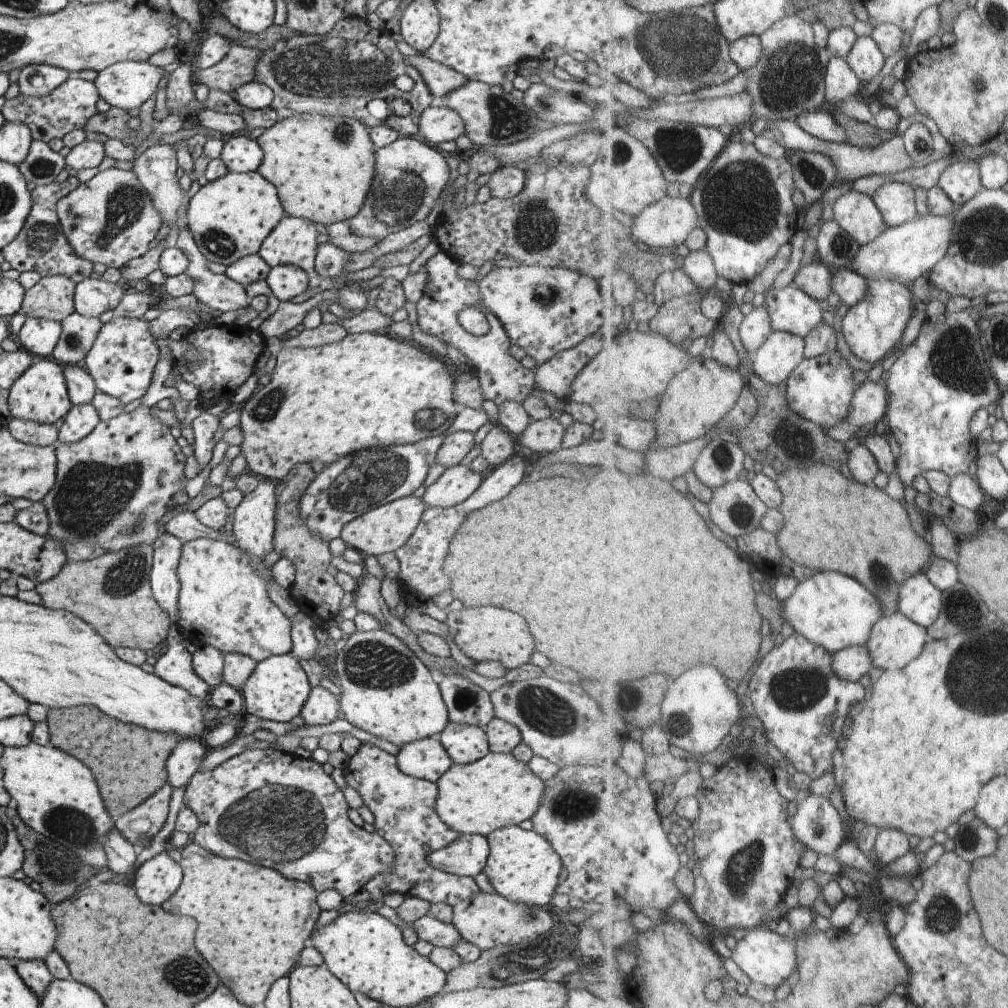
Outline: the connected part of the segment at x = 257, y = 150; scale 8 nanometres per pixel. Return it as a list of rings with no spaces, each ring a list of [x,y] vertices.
[[[248,133],[231,135],[225,139],[219,157],[230,171],[235,173],[254,172],[262,164],[263,150]]]

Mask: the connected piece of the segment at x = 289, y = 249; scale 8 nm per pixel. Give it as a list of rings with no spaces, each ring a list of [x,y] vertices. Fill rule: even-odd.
[[[284,215],[280,222],[274,227],[274,230],[270,231],[270,234],[266,237],[266,240],[261,244],[259,255],[269,264],[270,267],[278,265],[294,265],[299,266],[302,270],[306,271],[308,275],[308,295],[312,298],[314,294],[319,294],[324,291],[329,291],[340,286],[344,286],[347,282],[364,280],[368,281],[374,277],[380,275],[382,268],[378,266],[370,266],[355,272],[350,272],[346,277],[334,276],[334,278],[328,278],[326,276],[320,276],[315,270],[315,258],[317,255],[317,248],[322,241],[322,237],[319,232],[316,231],[316,226],[311,220],[291,217]]]

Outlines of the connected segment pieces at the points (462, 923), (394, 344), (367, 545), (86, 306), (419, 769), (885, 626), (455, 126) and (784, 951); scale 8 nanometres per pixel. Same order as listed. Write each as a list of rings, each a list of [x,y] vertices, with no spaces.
[[[481,890],[473,899],[459,902],[453,908],[451,923],[458,929],[462,939],[475,944],[481,951],[498,945],[523,947],[526,942],[536,940],[540,934],[546,934],[554,926],[550,907],[515,903],[498,893],[485,893]]]
[[[386,331],[380,333],[347,333],[340,342],[323,344],[317,347],[283,348],[277,355],[277,363],[273,369],[270,382],[264,386],[259,386],[252,396],[243,403],[243,408],[240,411],[240,426],[245,437],[240,447],[246,457],[247,468],[260,479],[276,483],[281,481],[292,470],[294,465],[300,463],[311,464],[311,462],[320,461],[327,465],[342,455],[347,455],[354,451],[364,451],[371,446],[379,444],[380,446],[410,444],[444,435],[451,428],[454,419],[460,412],[460,407],[454,403],[454,398],[452,397],[457,379],[456,371],[448,361],[413,341],[403,340]]]
[[[408,495],[398,500],[383,504],[369,510],[356,517],[354,520],[344,525],[341,532],[341,539],[347,544],[348,548],[356,548],[364,552],[366,556],[380,556],[386,552],[395,552],[406,541],[420,524],[422,513],[427,509],[427,504],[420,497]]]
[[[86,278],[75,286],[75,312],[82,316],[99,317],[112,309],[131,287],[124,283],[109,283],[96,278]]]
[[[432,737],[405,744],[395,757],[405,775],[433,783],[454,763],[442,743]]]
[[[898,611],[875,626],[868,646],[876,667],[898,670],[920,657],[933,639],[929,628]]]
[[[436,103],[424,109],[419,120],[418,135],[428,144],[456,140],[466,132],[462,117],[451,108]]]
[[[768,925],[753,929],[738,942],[732,955],[733,960],[750,976],[752,981],[778,988],[799,970],[798,936],[790,939],[786,935],[770,930]]]

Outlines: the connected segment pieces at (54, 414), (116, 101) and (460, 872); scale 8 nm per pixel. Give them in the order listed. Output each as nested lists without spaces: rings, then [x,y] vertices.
[[[36,358],[34,364],[27,368],[9,388],[8,406],[13,418],[41,425],[53,425],[58,420],[62,420],[73,405],[65,380],[62,366],[52,360]]]
[[[124,61],[98,71],[94,81],[100,98],[128,112],[154,96],[163,76],[164,69],[148,61]]]
[[[461,834],[447,847],[429,854],[426,860],[439,871],[467,878],[483,872],[489,852],[487,837]]]

